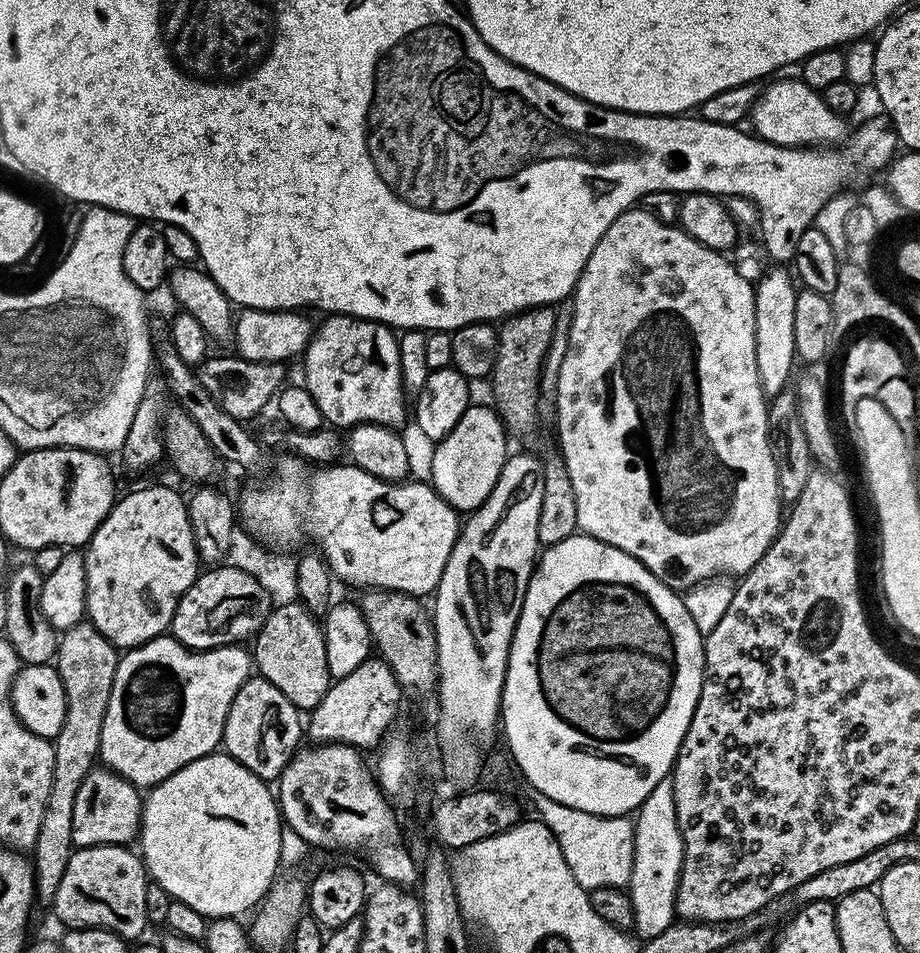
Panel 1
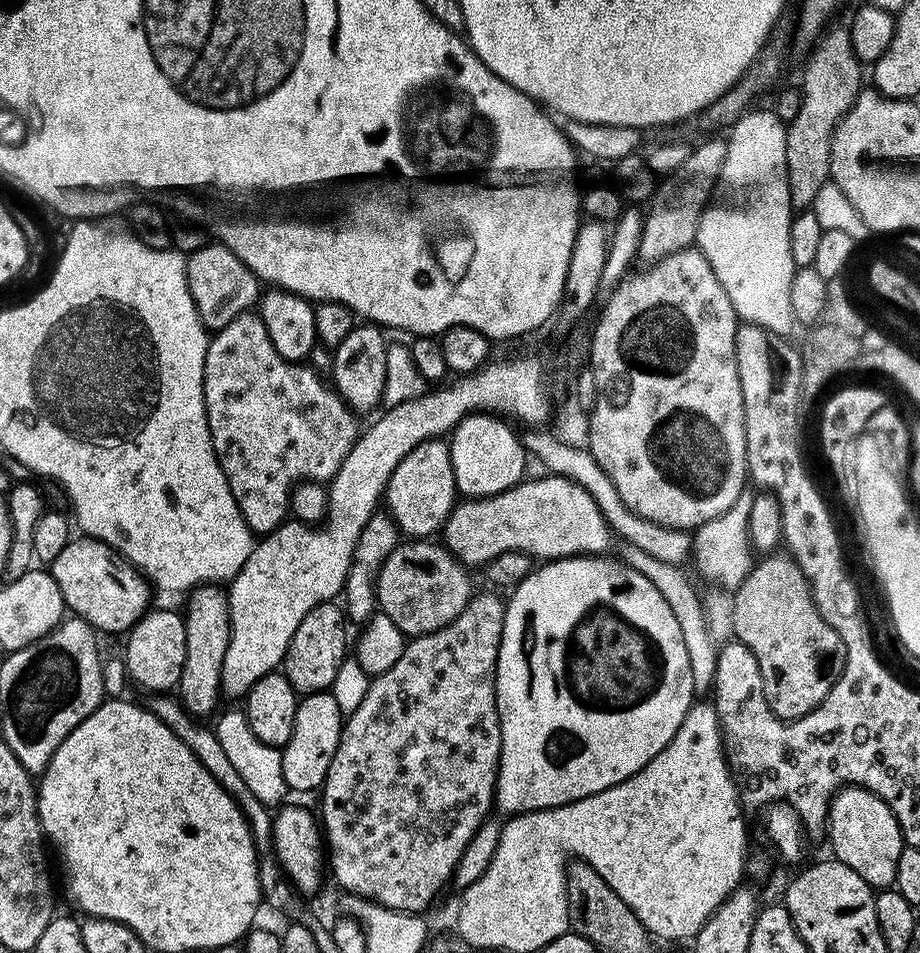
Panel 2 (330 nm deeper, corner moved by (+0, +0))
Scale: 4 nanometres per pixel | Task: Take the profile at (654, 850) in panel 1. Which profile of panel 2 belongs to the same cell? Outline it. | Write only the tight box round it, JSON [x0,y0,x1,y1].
[621,543,717,685]

